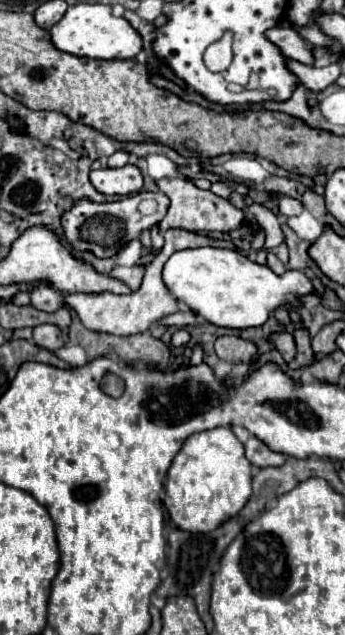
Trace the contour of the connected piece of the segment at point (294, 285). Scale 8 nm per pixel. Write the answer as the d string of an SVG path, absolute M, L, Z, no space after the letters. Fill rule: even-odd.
M181 249L167 259L163 271L163 281L177 301L189 305L193 313L209 323L231 329L263 325L273 309L285 303L297 305L299 297L313 291L313 283L303 271L289 269L283 275L275 275L267 265L257 265L233 249Z

